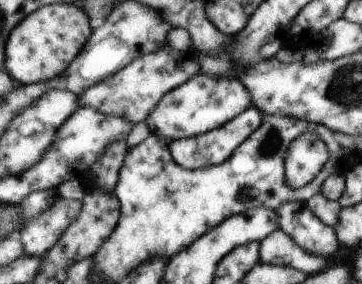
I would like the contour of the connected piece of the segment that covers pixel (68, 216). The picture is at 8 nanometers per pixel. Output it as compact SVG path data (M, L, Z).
M61 198L47 213L27 223L23 233L18 235L23 240L26 253L31 257L46 258L79 219L83 207L84 201Z

